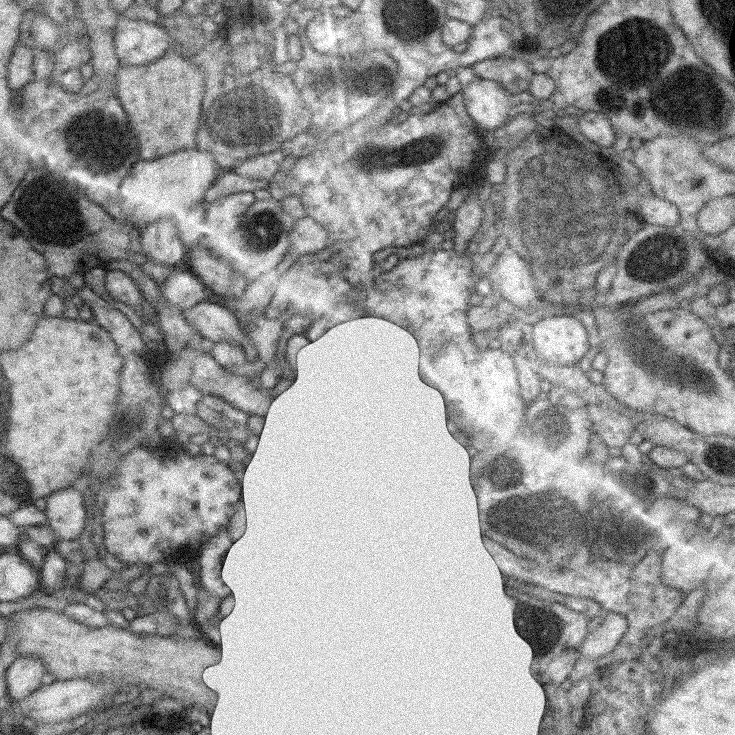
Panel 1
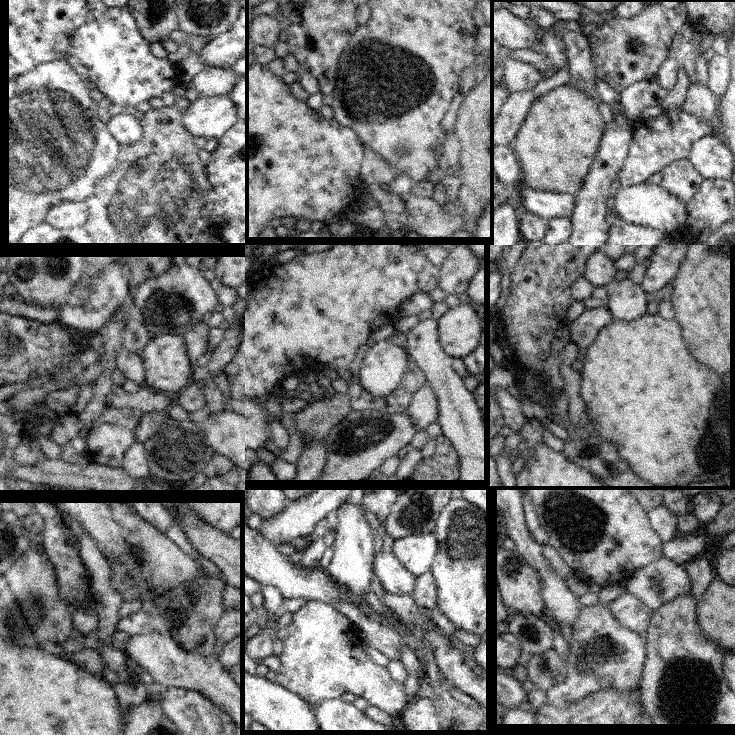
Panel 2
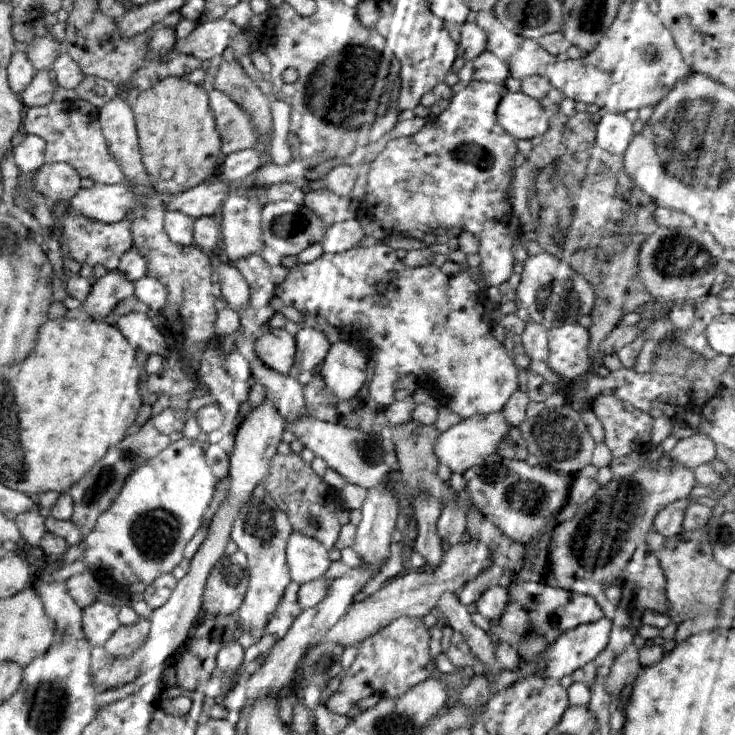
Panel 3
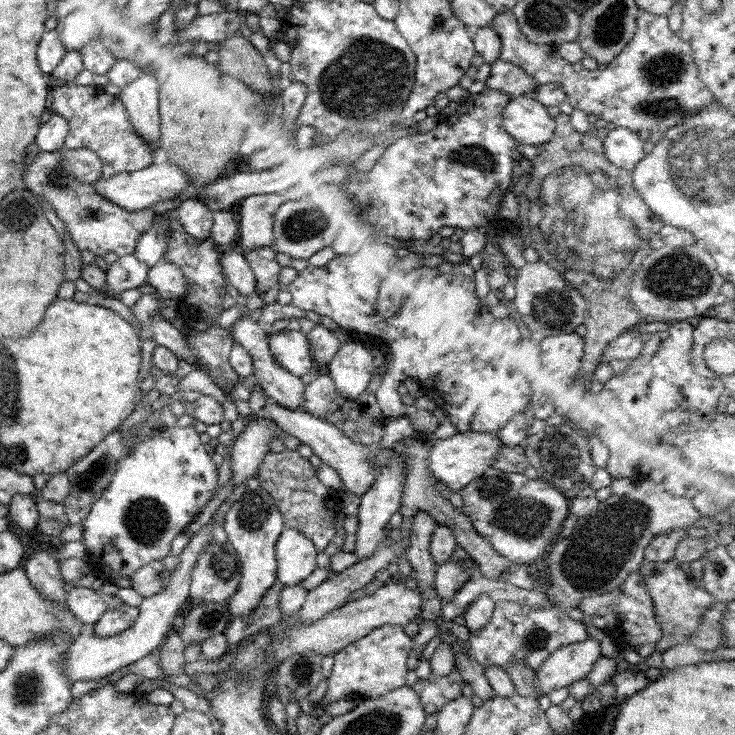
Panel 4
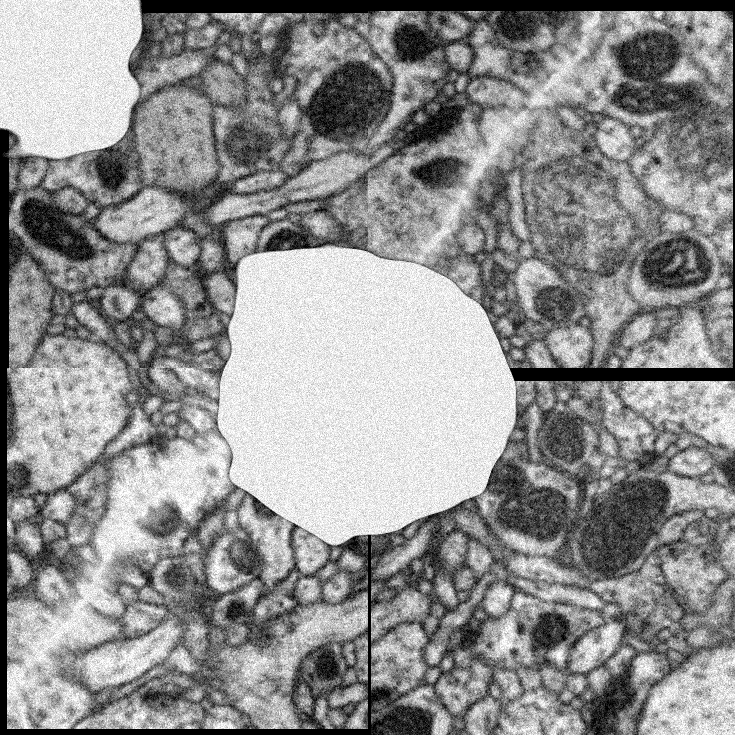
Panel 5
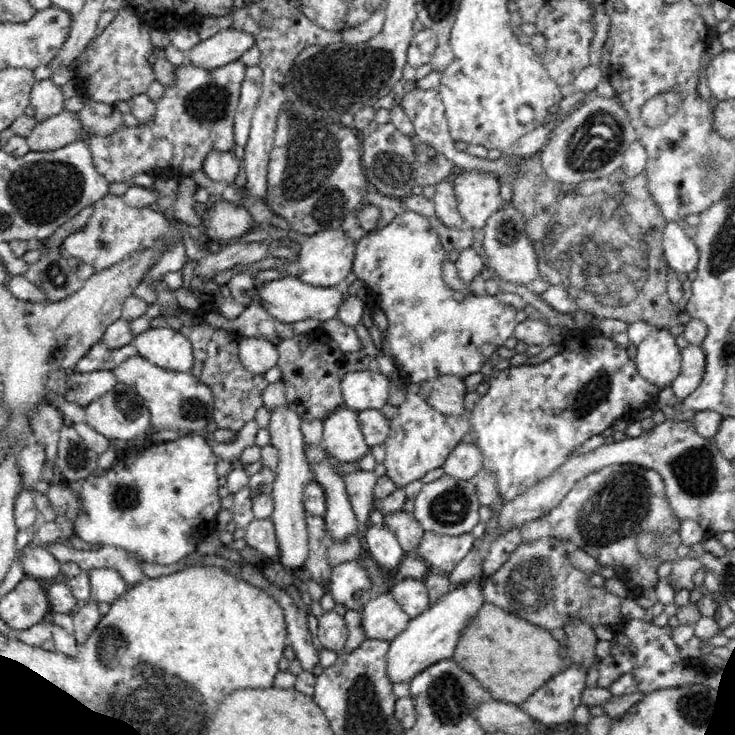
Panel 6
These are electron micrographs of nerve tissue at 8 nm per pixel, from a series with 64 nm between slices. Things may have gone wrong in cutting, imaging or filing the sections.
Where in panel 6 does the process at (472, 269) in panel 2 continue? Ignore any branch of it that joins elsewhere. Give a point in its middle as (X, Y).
(401, 524)

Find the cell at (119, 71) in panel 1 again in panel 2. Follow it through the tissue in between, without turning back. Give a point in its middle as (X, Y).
(562, 131)

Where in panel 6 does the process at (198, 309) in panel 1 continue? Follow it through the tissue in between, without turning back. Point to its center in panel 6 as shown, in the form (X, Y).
(342, 523)

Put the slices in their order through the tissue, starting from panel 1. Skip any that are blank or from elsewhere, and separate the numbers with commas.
1, 6, 5, 4, 3, 2

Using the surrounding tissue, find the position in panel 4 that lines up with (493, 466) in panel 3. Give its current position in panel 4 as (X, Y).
(492, 480)

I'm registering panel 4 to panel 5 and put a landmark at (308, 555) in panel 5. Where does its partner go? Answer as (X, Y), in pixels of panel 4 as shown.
(288, 567)

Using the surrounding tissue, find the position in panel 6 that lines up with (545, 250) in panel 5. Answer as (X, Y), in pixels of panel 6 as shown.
(552, 264)

